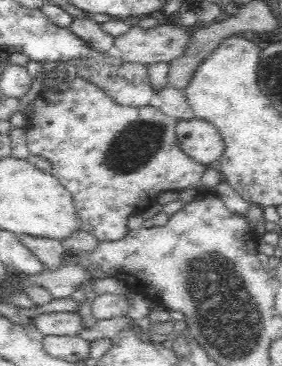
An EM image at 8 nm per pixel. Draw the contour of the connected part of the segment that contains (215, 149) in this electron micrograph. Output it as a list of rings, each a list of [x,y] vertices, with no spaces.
[[[195,117],[176,123],[175,139],[183,153],[201,165],[214,165],[225,151],[219,130]]]

